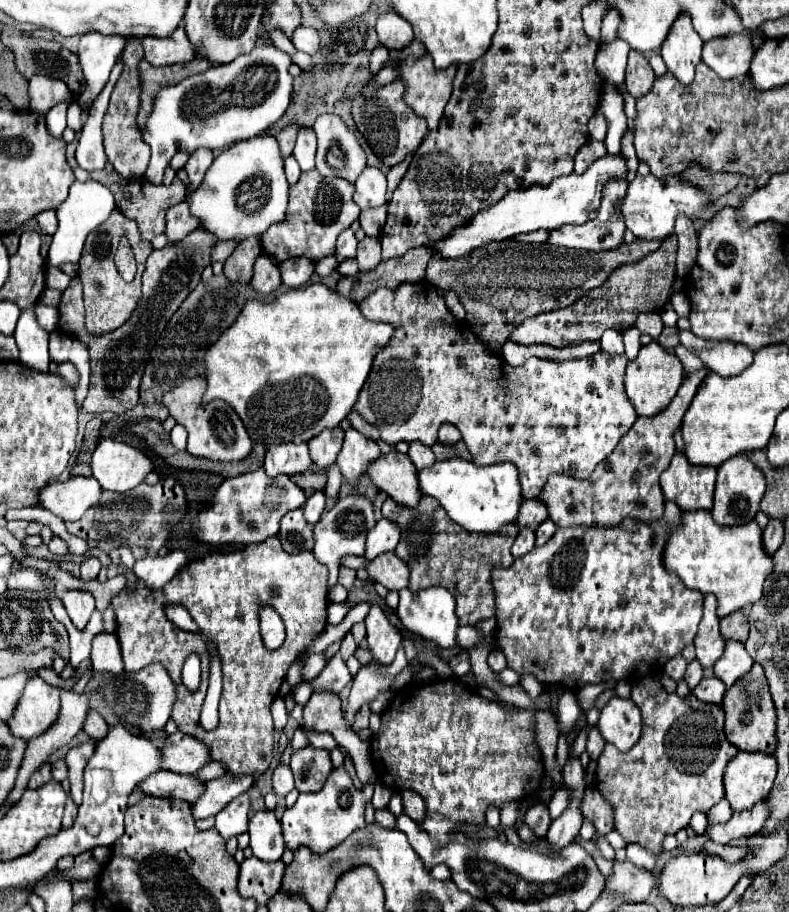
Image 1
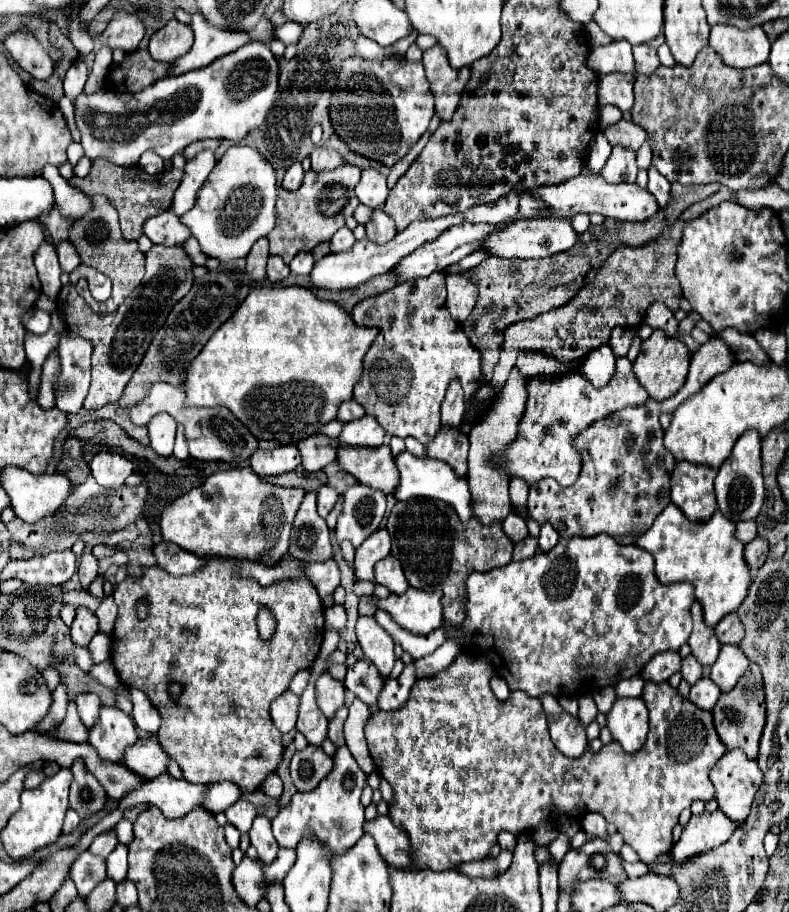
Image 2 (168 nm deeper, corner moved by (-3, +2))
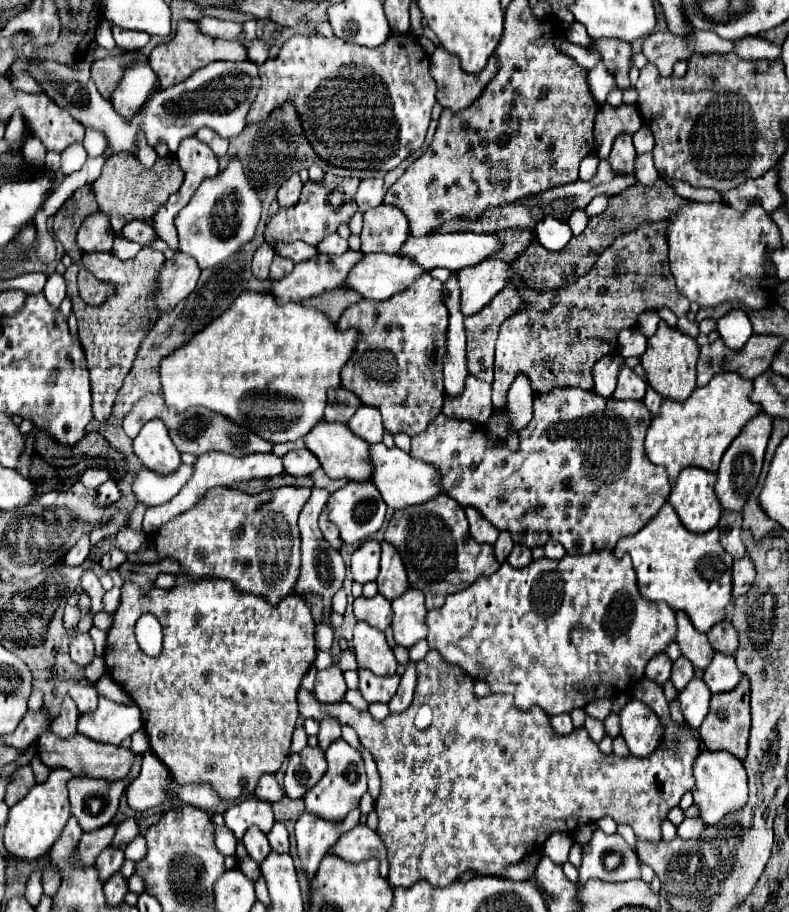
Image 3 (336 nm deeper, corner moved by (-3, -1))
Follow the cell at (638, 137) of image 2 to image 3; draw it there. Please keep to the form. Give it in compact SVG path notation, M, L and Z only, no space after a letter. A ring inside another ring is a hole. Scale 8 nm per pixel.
M603 103L597 111L597 117L595 117L597 155L601 159L607 159L611 153L613 141L623 133L633 135L641 125L643 125L641 115L639 115L635 103L633 105L623 103L619 109L611 107L609 103Z

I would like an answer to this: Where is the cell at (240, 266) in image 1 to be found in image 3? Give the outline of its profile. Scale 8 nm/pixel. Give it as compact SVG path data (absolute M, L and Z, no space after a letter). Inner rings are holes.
M263 243L255 255L253 255L253 263L251 263L251 269L253 269L253 275L257 279L267 279L269 277L269 265L275 257L275 249L269 245L269 243Z

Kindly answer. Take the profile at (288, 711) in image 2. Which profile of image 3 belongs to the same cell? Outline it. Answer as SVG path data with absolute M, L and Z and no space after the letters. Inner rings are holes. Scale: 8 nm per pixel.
M431 649L427 653L427 657L417 663L417 687L415 687L413 703L403 713L389 715L385 721L377 721L369 713L361 713L361 711L353 709L347 701L333 703L333 705L325 705L325 703L319 703L315 699L315 695L311 691L307 691L307 689L299 689L299 693L297 693L299 715L303 719L309 719L309 717L321 719L323 715L329 713L329 715L337 717L343 725L351 725L357 731L363 747L373 755L373 759L377 763L377 769L379 769L379 775L381 775L381 795L375 801L377 803L377 815L379 815L379 827L377 827L377 831L379 831L379 835L381 835L381 839L383 839L383 843L385 843L385 847L389 851L389 865L391 865L391 869L389 869L389 883L391 883L391 887L411 887L419 879L427 879L435 887L445 887L445 885L453 883L461 873L465 873L469 869L473 869L473 871L477 871L481 875L497 875L497 877L501 877L505 865L515 865L525 855L537 851L551 833L555 833L555 831L561 831L561 833L567 833L569 831L569 833L573 833L579 825L587 825L587 823L599 821L601 817L611 817L619 825L629 825L635 831L635 835L637 835L639 841L649 841L649 843L659 843L661 841L661 821L667 819L669 811L679 805L681 797L687 791L693 789L693 763L695 763L699 751L703 749L703 743L701 743L701 739L699 739L699 735L697 735L695 729L691 729L689 725L681 727L679 723L675 723L671 719L669 707L667 707L667 699L663 695L663 689L657 683L653 683L649 679L641 679L641 683L637 683L637 687L633 691L633 697L639 699L639 701L643 701L645 705L649 705L657 713L657 717L661 719L661 723L665 725L663 739L661 739L661 747L657 747L657 751L653 751L653 755L643 757L643 759L631 757L631 755L629 757L619 757L615 753L609 753L609 755L601 753L599 745L589 737L589 733L587 733L585 727L575 729L571 735L559 737L551 729L549 715L545 715L545 711L541 711L539 707L531 707L529 711L523 711L523 709L519 709L519 707L513 705L513 695L475 697L473 695L473 683L475 683L475 679L469 677L469 675L465 675L461 671L461 667L447 663L439 655L439 651Z

